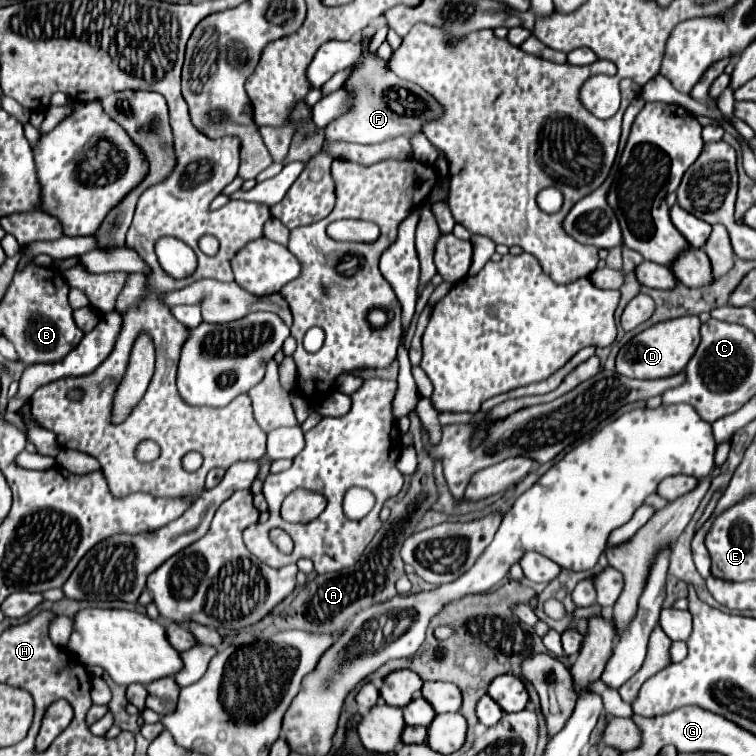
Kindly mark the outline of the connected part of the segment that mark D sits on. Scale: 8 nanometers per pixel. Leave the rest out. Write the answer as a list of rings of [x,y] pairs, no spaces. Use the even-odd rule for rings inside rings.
[[[698,316],[672,318],[670,322],[658,322],[644,332],[636,334],[624,344],[616,356],[616,372],[628,378],[666,378],[682,372],[688,360],[694,356],[700,344],[700,320]]]

